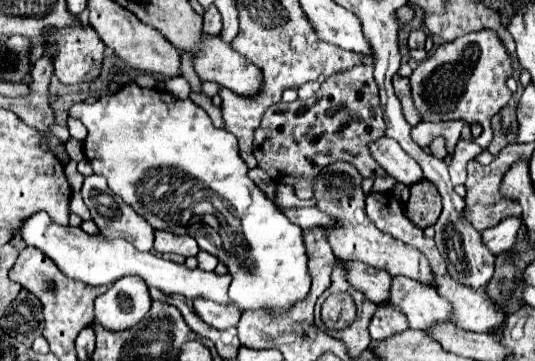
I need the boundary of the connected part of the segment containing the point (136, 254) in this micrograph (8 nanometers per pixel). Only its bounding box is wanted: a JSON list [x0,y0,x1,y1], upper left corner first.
[18,212,230,302]

